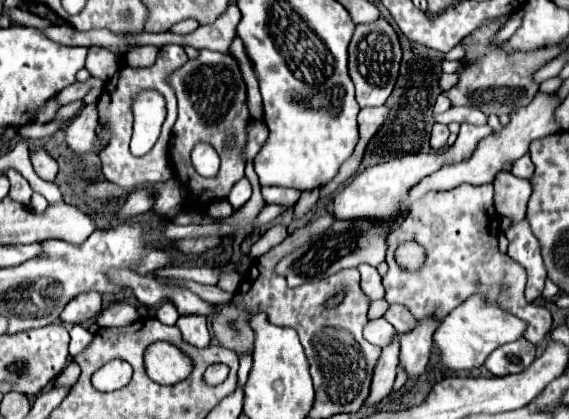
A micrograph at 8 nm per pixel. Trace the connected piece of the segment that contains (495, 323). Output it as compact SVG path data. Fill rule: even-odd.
M476 294L462 302L458 308L454 308L438 326L434 332L434 346L440 350L440 362L442 366L450 370L472 370L484 364L484 360L496 350L498 346L504 346L508 342L516 342L524 336L528 324L510 312L504 312L502 308L494 304L486 304L482 294Z

